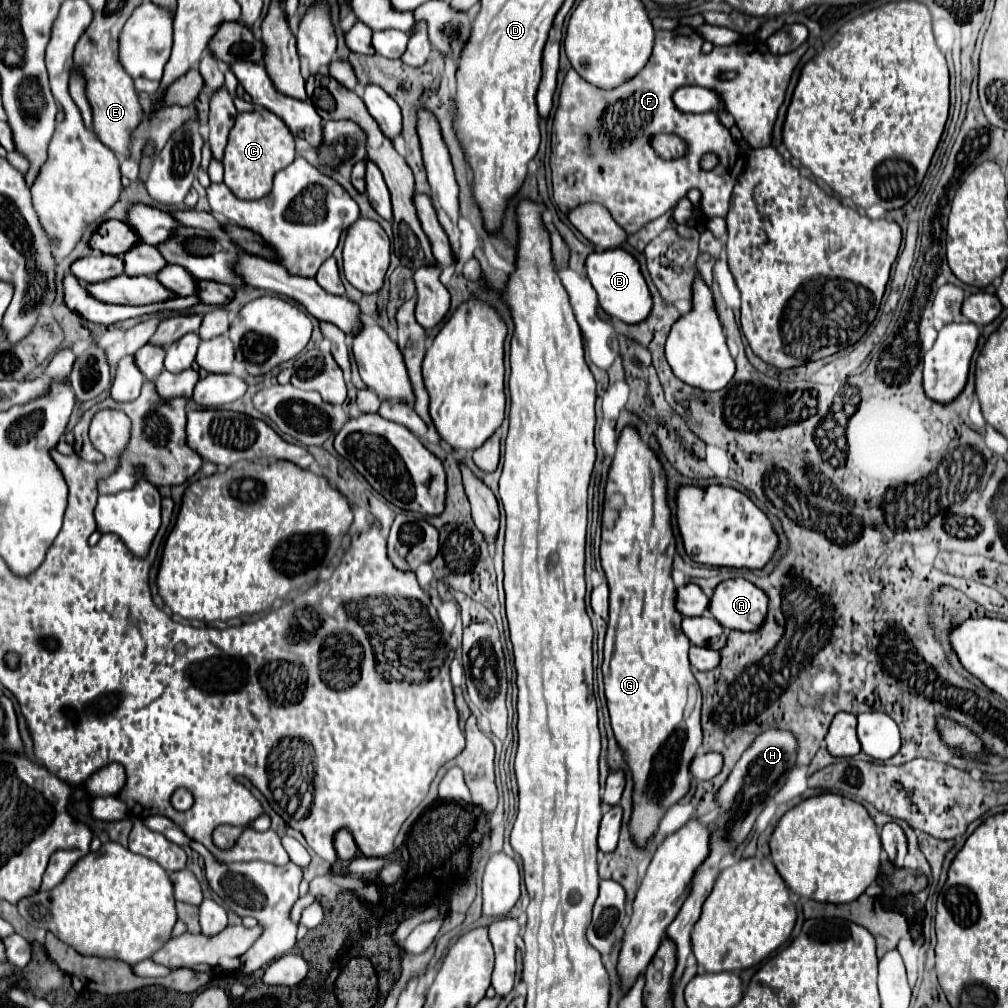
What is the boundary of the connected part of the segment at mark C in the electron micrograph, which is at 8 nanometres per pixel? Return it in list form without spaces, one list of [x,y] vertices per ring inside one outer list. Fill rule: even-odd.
[[[263,108],[237,114],[223,158],[225,184],[237,198],[257,200],[267,196],[273,186],[275,172],[289,166],[293,160],[295,160],[293,134],[279,116],[273,116],[273,112],[265,112]]]

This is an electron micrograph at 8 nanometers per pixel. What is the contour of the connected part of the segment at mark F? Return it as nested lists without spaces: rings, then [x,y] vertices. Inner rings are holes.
[[[679,26],[671,32],[657,30],[655,32],[655,48],[653,48],[653,54],[651,54],[649,62],[645,64],[645,68],[633,80],[621,84],[615,90],[595,88],[589,82],[585,82],[575,70],[567,72],[563,86],[561,86],[559,106],[557,106],[557,112],[553,118],[553,130],[551,130],[553,198],[561,212],[567,214],[569,210],[577,208],[579,204],[597,202],[597,204],[605,206],[609,210],[609,214],[613,216],[613,220],[627,232],[627,236],[631,236],[637,230],[641,230],[647,222],[667,214],[677,204],[677,200],[681,200],[687,194],[687,190],[697,188],[701,192],[701,202],[693,210],[695,220],[699,214],[705,218],[715,218],[715,216],[725,218],[727,216],[731,192],[737,182],[735,180],[737,164],[739,166],[745,164],[745,154],[733,142],[729,130],[721,124],[721,120],[717,118],[715,112],[685,114],[685,112],[677,110],[671,96],[681,86],[709,86],[713,90],[719,90],[719,94],[723,94],[725,108],[733,116],[743,138],[747,142],[751,142],[751,148],[769,146],[771,138],[773,138],[773,124],[777,120],[777,112],[785,100],[785,90],[789,86],[795,66],[799,64],[801,56],[807,50],[807,44],[803,44],[801,48],[797,48],[785,56],[773,56],[769,52],[769,48],[765,46],[765,42],[759,42],[759,44],[757,42],[745,42],[745,44],[737,42],[731,46],[715,46],[709,54],[701,52],[703,42],[705,40],[689,26]],[[725,70],[735,70],[737,78],[733,78],[729,82],[719,80],[717,76]],[[653,132],[669,132],[669,134],[677,134],[679,138],[683,138],[687,144],[685,154],[681,158],[669,160],[669,162],[659,158],[655,154],[655,150],[651,148]],[[707,152],[719,154],[719,166],[709,172],[699,168],[699,160]]]

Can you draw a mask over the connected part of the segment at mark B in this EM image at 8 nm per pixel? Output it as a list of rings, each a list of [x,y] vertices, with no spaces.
[[[613,248],[613,250],[591,252],[585,260],[585,270],[599,296],[599,306],[611,318],[623,320],[627,324],[637,324],[647,316],[647,312],[651,312],[651,294],[639,270],[639,262],[625,250]]]

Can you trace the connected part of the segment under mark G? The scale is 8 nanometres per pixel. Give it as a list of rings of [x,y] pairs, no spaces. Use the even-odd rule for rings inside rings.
[[[627,426],[619,436],[605,492],[607,500],[613,494],[621,494],[623,506],[619,510],[611,510],[611,506],[605,506],[603,512],[601,564],[607,576],[611,602],[601,670],[611,726],[633,778],[633,812],[629,820],[629,834],[637,848],[647,848],[665,812],[675,806],[691,788],[689,764],[695,758],[703,740],[701,690],[691,672],[691,664],[687,658],[689,640],[681,632],[681,614],[675,608],[677,592],[671,580],[675,538],[671,530],[671,512],[667,506],[665,470],[653,450],[639,438],[637,430],[631,426]]]

